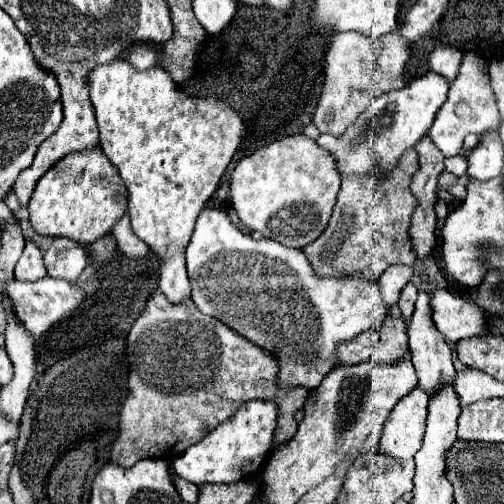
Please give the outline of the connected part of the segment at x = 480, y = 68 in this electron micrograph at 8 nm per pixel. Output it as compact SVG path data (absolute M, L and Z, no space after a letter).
M469 51L465 53L462 59L461 71L459 71L457 79L449 87L449 97L443 103L443 107L439 109L439 113L435 117L435 123L433 123L433 127L429 129L427 135L433 139L433 143L441 149L441 153L445 157L455 157L455 155L461 153L463 139L469 133L483 135L487 129L497 127L499 121L501 121L501 117L499 117L499 111L497 111L487 63L476 53Z

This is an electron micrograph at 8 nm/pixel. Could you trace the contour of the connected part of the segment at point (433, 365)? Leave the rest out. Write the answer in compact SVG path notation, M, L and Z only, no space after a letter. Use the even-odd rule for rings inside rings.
M419 293L413 317L409 321L409 347L411 347L411 361L415 365L417 371L417 379L419 379L419 387L427 391L429 397L433 397L439 391L439 385L443 385L445 381L455 381L457 373L453 367L453 355L451 355L451 347L445 341L445 337L435 329L433 319L431 319L431 309L429 309L429 295L427 293Z

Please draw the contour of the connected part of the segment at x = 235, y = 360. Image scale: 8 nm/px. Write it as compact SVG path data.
M153 287L153 295L147 301L147 307L141 311L127 337L127 353L131 363L129 395L123 401L119 417L119 435L111 449L111 461L117 465L131 467L145 457L173 461L175 457L185 453L187 447L195 445L207 433L211 433L219 423L229 419L233 411L249 399L271 399L279 405L279 425L273 437L275 447L289 441L297 431L295 413L303 407L309 391L279 389L275 385L279 363L269 353L247 341L245 337L235 335L235 331L223 325L219 319L203 315L193 301L173 305L167 301L167 297L161 293L159 287Z

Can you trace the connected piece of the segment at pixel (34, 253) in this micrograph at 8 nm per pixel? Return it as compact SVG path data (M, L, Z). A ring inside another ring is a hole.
M27 241L23 247L23 255L17 261L15 267L15 277L23 279L23 281L37 281L41 277L45 277L45 265L43 265L43 253L39 251L37 243Z

